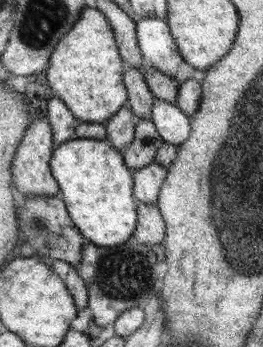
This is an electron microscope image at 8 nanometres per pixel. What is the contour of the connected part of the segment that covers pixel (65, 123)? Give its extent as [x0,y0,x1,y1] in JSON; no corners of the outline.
[46,99,81,145]

